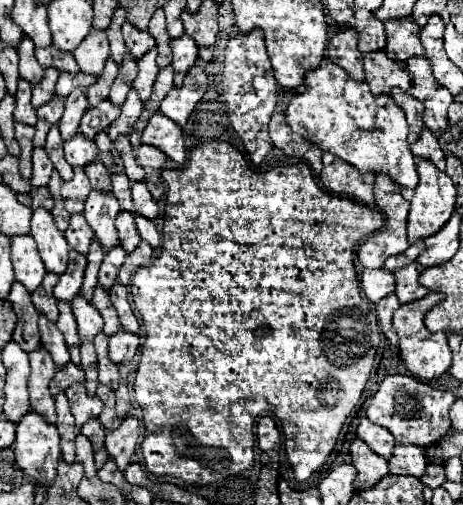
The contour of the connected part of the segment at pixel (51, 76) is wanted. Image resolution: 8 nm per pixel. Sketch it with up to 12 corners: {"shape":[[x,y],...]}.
{"shape":[[45,71],[43,83],[33,87],[31,105],[43,107],[53,99],[59,71]]}

